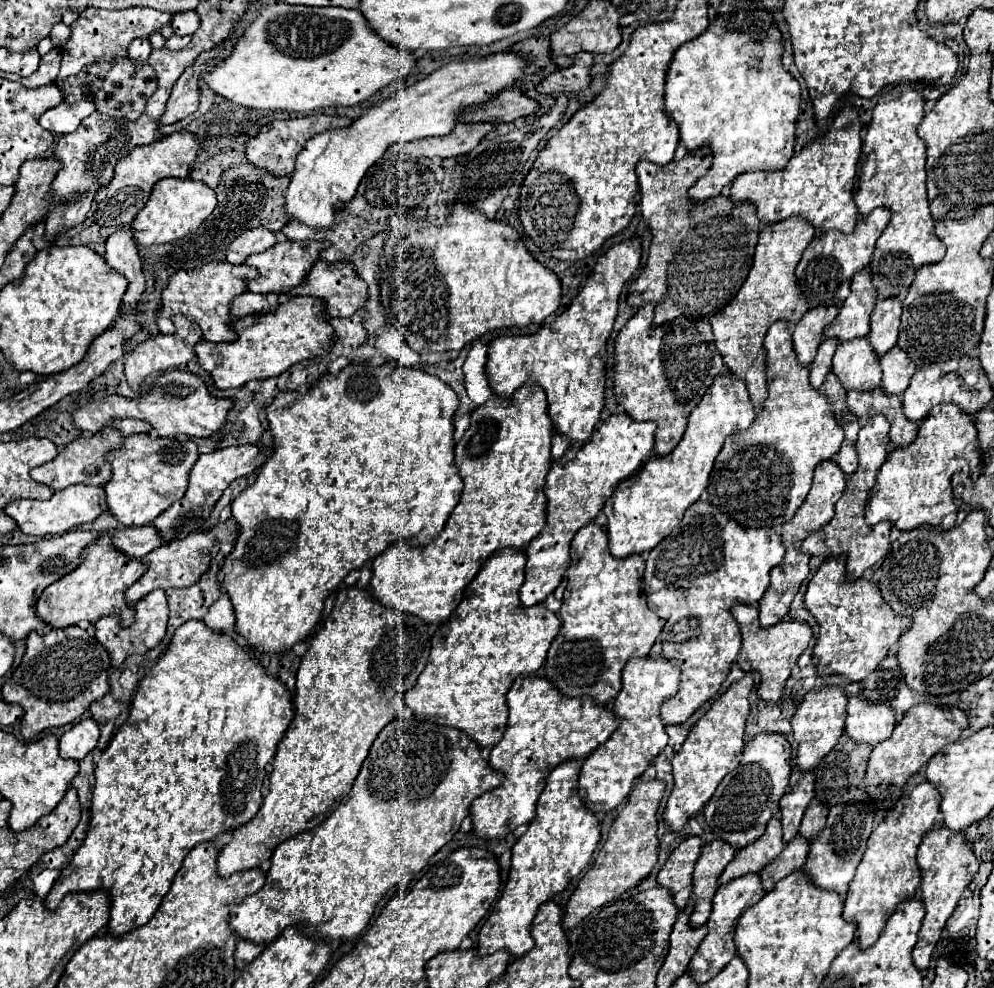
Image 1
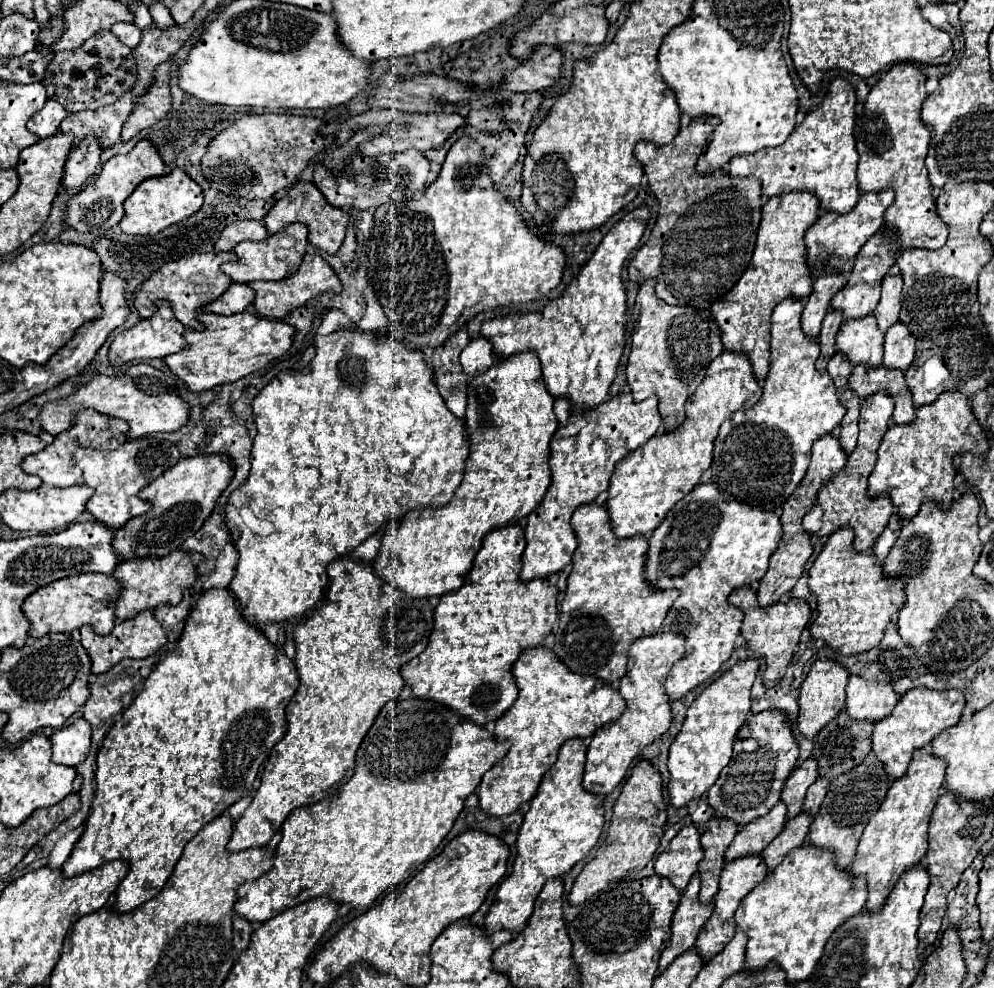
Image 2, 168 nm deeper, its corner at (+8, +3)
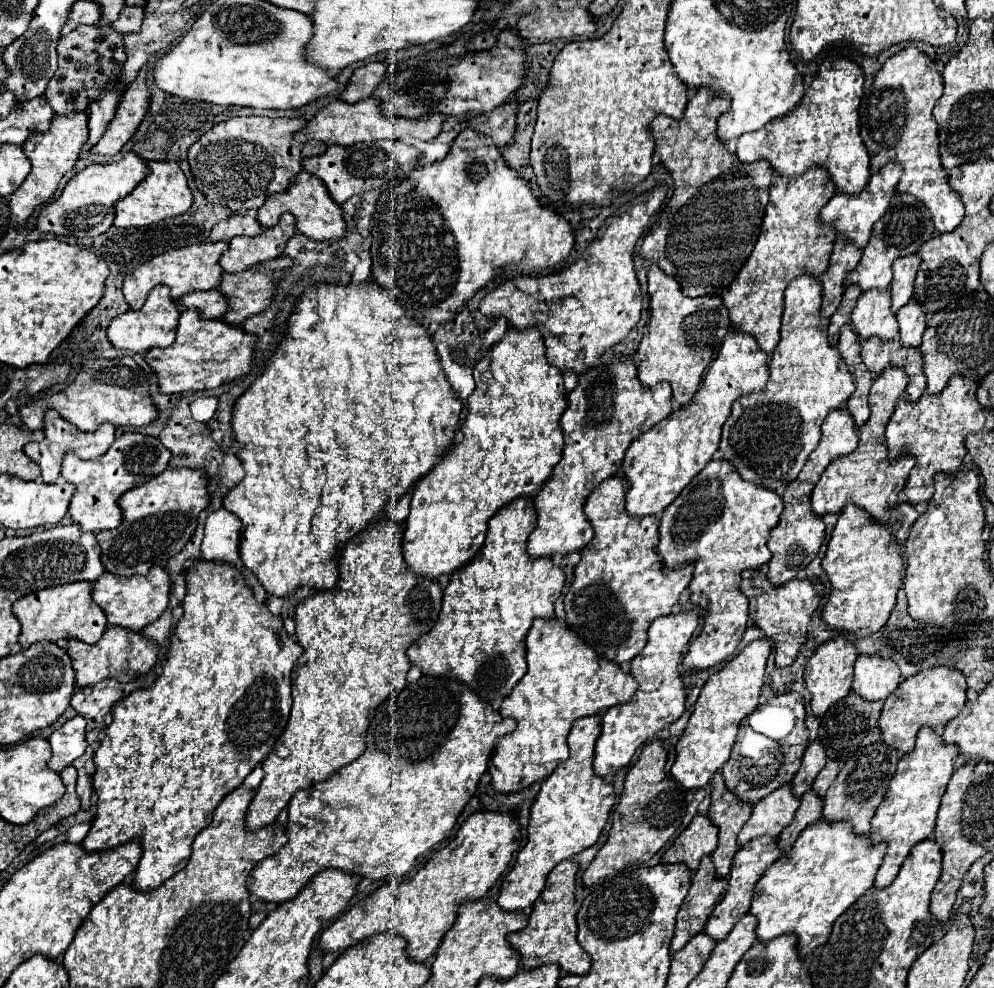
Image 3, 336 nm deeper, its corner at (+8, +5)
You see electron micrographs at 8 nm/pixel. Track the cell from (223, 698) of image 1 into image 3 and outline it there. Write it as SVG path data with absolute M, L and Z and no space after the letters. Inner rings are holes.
M199 562L187 572L187 594L181 602L183 608L183 618L177 622L173 636L171 636L171 648L167 662L163 666L161 676L155 680L155 684L147 690L135 690L117 706L113 708L113 722L107 726L107 734L101 740L101 746L97 748L93 760L95 760L95 774L93 774L93 788L97 794L97 814L93 818L93 824L83 840L85 852L103 852L103 850L113 850L121 844L127 844L131 840L139 840L143 848L143 856L139 860L139 866L135 870L133 878L133 888L139 892L155 890L159 888L169 876L177 874L179 870L185 868L191 856L191 842L197 832L207 828L213 818L213 810L219 806L219 802L231 794L235 788L243 784L243 780L251 774L251 770L263 762L263 758L273 750L273 744L277 742L279 734L287 726L289 710L291 710L291 670L297 662L297 658L303 654L301 646L293 642L293 638L283 630L281 618L273 616L267 610L267 604L259 604L253 598L253 590L245 584L243 574L231 566L231 564L215 564L215 562Z

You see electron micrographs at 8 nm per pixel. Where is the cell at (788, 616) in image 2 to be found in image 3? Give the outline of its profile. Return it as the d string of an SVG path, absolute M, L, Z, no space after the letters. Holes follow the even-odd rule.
M745 570L741 574L741 592L749 598L749 616L755 626L775 644L775 666L787 668L799 654L801 644L807 640L807 626L811 614L819 608L823 586L813 580L791 580L785 586L769 586L763 570Z

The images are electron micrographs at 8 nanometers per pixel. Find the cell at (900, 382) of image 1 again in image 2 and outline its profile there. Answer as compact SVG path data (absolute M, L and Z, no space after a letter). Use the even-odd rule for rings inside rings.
M895 322L885 334L885 358L883 364L897 370L907 370L915 358L915 336L905 324Z

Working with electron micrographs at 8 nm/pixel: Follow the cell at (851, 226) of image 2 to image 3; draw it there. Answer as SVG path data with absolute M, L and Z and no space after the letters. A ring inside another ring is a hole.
M889 164L877 172L871 174L865 190L857 196L847 196L847 194L835 194L825 208L821 208L821 224L825 226L831 226L833 230L837 230L839 236L845 236L849 242L853 242L855 246L863 246L869 242L869 236L871 236L871 230L873 230L873 224L885 214L891 198L893 198L893 192L895 192L895 186L901 178L901 166L897 164Z

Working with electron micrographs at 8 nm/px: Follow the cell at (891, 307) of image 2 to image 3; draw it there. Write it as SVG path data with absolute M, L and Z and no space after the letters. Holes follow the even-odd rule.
M905 256L893 264L893 282L891 282L891 310L897 312L913 296L913 282L919 270L917 256Z

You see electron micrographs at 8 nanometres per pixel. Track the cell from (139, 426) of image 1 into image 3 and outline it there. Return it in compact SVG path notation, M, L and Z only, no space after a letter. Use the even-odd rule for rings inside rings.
M45 410L45 426L44 426L45 440L43 442L31 442L23 448L23 452L39 464L41 468L41 480L47 482L47 484L53 484L59 480L59 474L61 474L61 462L63 462L63 456L68 451L77 452L79 458L85 458L85 460L91 460L91 458L97 458L101 454L105 454L105 450L109 450L109 446L113 444L115 440L115 428L105 424L101 426L101 430L97 432L81 432L77 430L73 424L69 424L57 410Z

